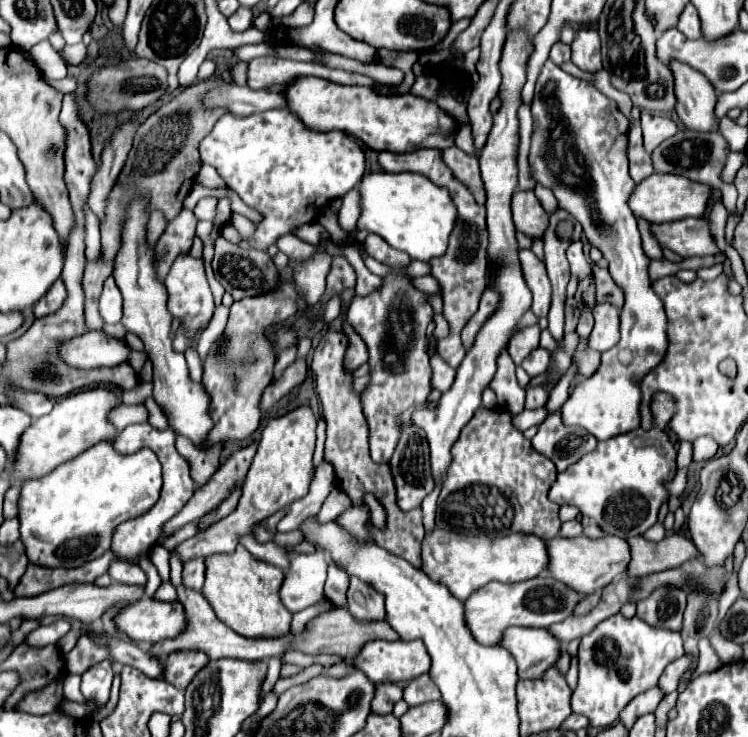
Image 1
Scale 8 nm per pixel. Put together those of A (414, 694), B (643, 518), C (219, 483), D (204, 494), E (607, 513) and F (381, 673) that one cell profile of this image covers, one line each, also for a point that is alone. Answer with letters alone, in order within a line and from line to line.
A
B E
C D
F

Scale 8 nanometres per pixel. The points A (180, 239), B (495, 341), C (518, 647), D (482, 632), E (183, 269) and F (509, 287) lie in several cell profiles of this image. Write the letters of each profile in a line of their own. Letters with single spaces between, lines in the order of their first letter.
A
B F
C
D
E

